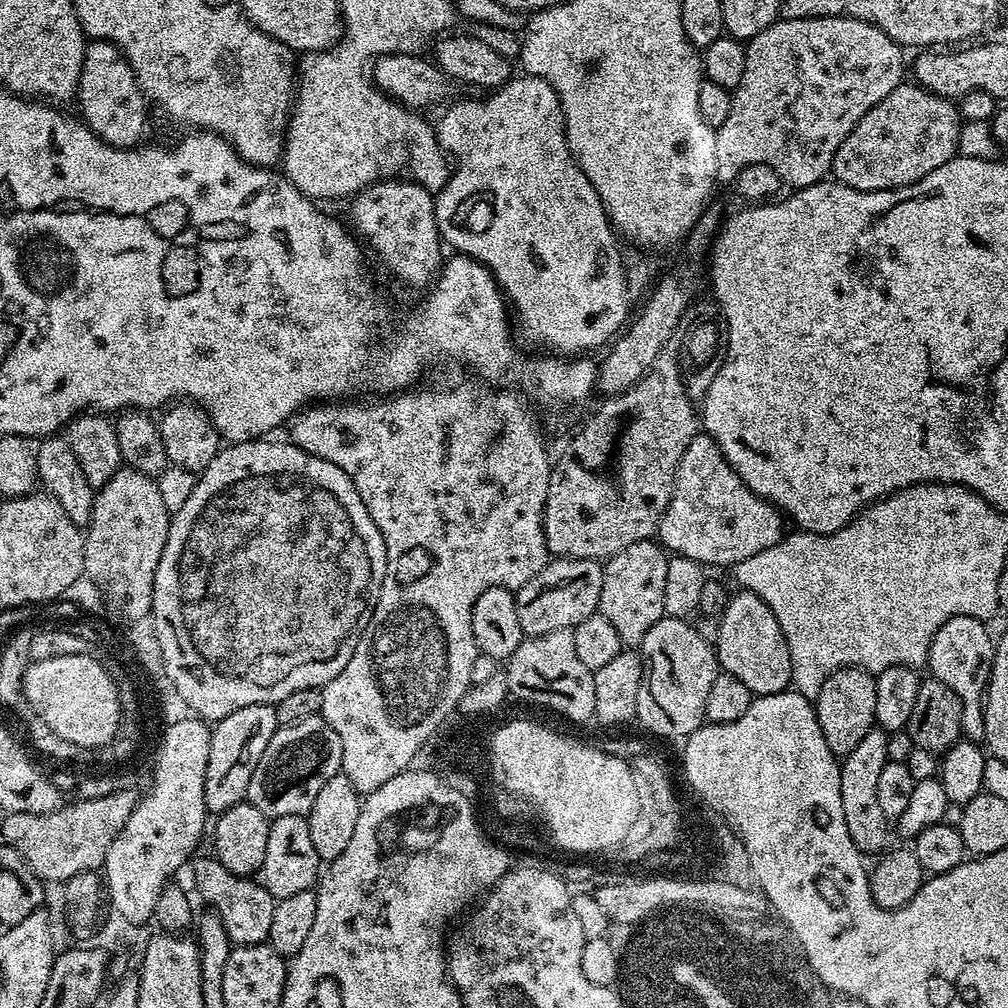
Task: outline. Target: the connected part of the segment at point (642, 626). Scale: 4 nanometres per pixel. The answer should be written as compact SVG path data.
M655 539L634 542L626 550L603 561L602 594L598 611L618 633L621 645L639 646L644 643L650 626L665 619L662 598L666 591L666 566L669 553Z

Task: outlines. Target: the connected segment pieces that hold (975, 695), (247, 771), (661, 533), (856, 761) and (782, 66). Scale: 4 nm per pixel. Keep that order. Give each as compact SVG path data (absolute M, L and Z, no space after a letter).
M969 615L950 618L942 624L931 642L927 667L933 679L945 682L963 704L961 737L968 742L981 745L985 738L983 700L986 694L988 675L991 672L994 640L990 638L987 625Z
M271 704L242 706L242 710L234 710L234 714L215 721L210 738L210 762L206 762L204 797L209 813L219 814L230 810L230 806L245 803L254 766L266 754L266 746L270 746L277 727L276 710Z
M698 434L694 438L690 438L690 446L686 446L686 454L682 454L682 462L678 462L678 470L676 471L676 481L674 482L674 490L672 497L668 503L668 509L664 511L664 516L660 520L660 527L658 529L658 540L661 545L669 553L685 556L694 562L711 566L713 564L716 568L731 569L738 562L746 562L746 558L750 558L754 554L761 553L762 550L770 550L770 546L774 546L779 540L783 540L786 535L786 517L780 509L775 508L768 500L763 500L758 494L754 494L750 490L750 486L746 486L746 482L742 482L742 478L738 478L738 474L730 466L730 462L726 462L726 458L722 454L722 450L714 442L714 438L707 434Z
M874 726L867 732L866 737L854 746L854 750L843 757L840 766L842 815L846 818L846 830L850 830L850 838L861 854L869 854L868 852L880 854L889 847L887 844L890 821L886 818L886 814L882 814L878 802L878 777L882 775L882 766L886 766L889 762L888 738L889 733Z
M778 18L770 26L766 26L766 30L762 30L762 34L747 41L744 53L746 54L746 71L742 73L742 82L738 82L738 86L732 92L730 114L726 117L726 122L722 122L722 126L716 129L716 141L714 142L718 161L716 183L720 186L723 184L735 185L738 174L742 174L742 170L746 170L746 166L755 164L771 166L778 173L781 185L788 187L789 184L789 189L792 190L809 188L821 183L831 173L834 154L838 154L838 146L842 146L842 142L846 142L850 130L854 130L854 126L858 126L858 122L862 122L866 110L874 110L874 106L878 106L878 102L882 102L882 98L886 98L886 94L890 94L890 90L894 90L900 85L906 76L905 49L901 45L895 44L886 34L882 34L882 30L878 30L878 26L870 26L870 22L862 22L858 18L798 18L797 20Z

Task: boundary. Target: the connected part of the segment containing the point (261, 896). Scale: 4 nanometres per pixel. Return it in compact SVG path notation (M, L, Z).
M208 856L199 857L195 865L196 889L201 892L203 903L208 908L212 907L209 909L214 910L233 945L265 943L270 934L270 921L274 919L277 900L265 890L263 884L246 876L230 874L220 860Z

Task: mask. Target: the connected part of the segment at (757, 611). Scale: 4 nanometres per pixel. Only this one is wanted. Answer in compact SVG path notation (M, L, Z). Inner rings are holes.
M740 590L729 599L724 615L719 617L716 659L723 671L734 674L756 696L769 696L785 691L792 683L790 650L778 626L778 618L754 593Z

